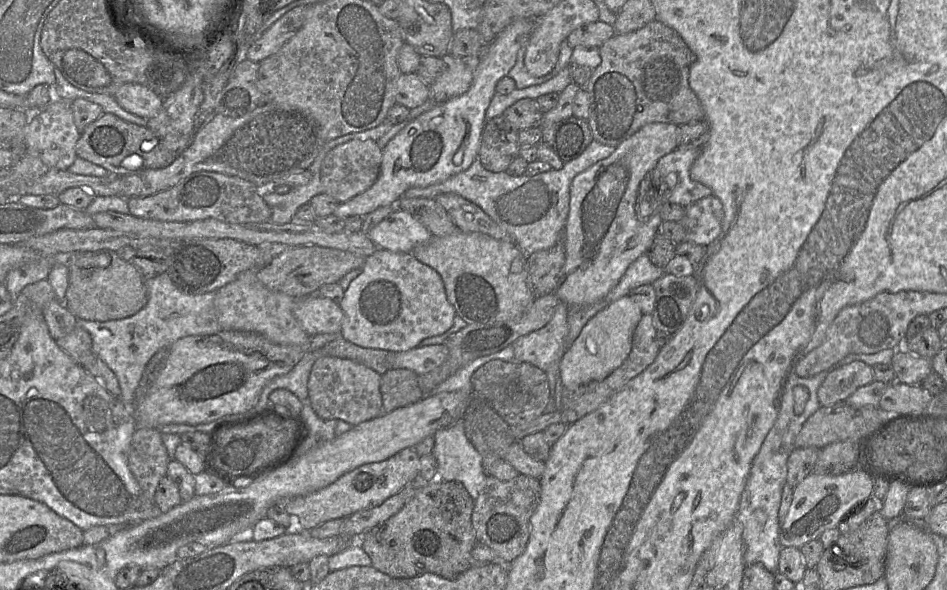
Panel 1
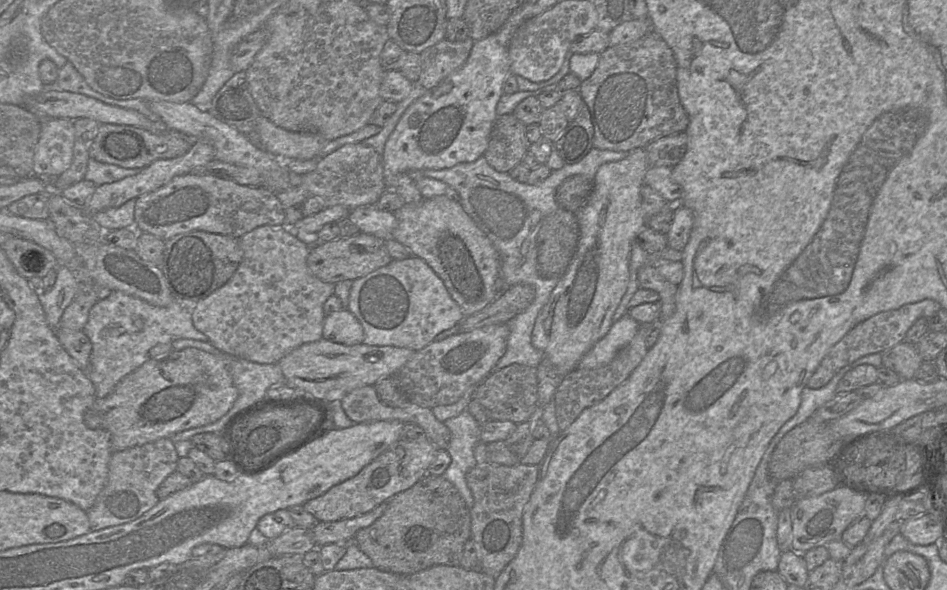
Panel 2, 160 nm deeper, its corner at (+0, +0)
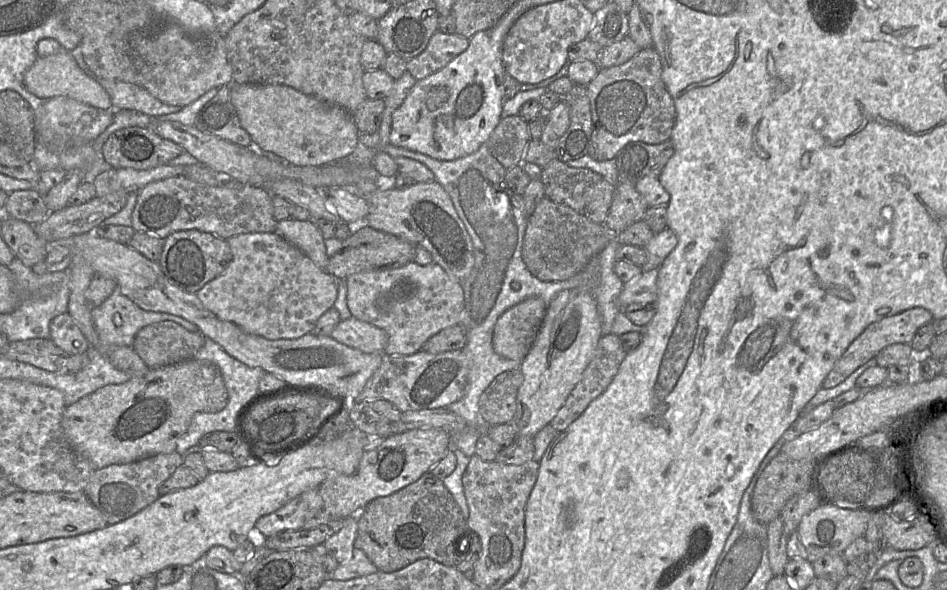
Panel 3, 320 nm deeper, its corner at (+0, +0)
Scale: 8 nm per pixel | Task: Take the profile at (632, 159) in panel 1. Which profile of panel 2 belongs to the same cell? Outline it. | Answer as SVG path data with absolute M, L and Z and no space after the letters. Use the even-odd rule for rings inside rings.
M636 148L619 161L602 164L594 177L593 190L586 204L577 212L580 236L576 253L566 272L540 310L532 333L532 344L544 353L556 374L564 378L574 371L582 357L610 330L614 313L629 283L629 261L632 244L647 225L642 208L641 188L650 164L645 148Z

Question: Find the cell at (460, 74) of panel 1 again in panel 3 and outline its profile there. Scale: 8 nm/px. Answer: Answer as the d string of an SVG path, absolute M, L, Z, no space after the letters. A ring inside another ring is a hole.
M437 31L418 56L407 61L407 72L417 81L435 74L449 62L463 53L469 46L469 39Z

